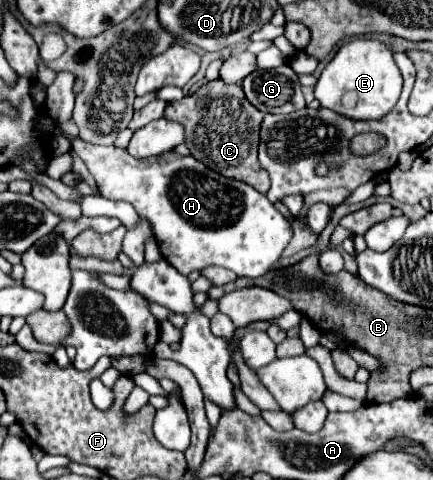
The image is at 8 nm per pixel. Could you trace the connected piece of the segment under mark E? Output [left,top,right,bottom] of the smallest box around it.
[314,39,402,121]

